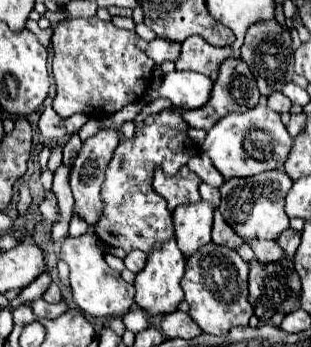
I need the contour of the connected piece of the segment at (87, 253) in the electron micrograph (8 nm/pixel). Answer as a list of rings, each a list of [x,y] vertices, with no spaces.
[[[93,233],[75,237],[75,239],[67,237],[61,243],[61,259],[71,269],[69,279],[71,279],[73,299],[83,309],[83,313],[91,315],[91,317],[115,317],[115,315],[123,315],[135,303],[135,287],[129,285],[127,281],[123,281],[121,275],[117,271],[113,271],[105,263],[99,245],[101,245],[101,241]]]

